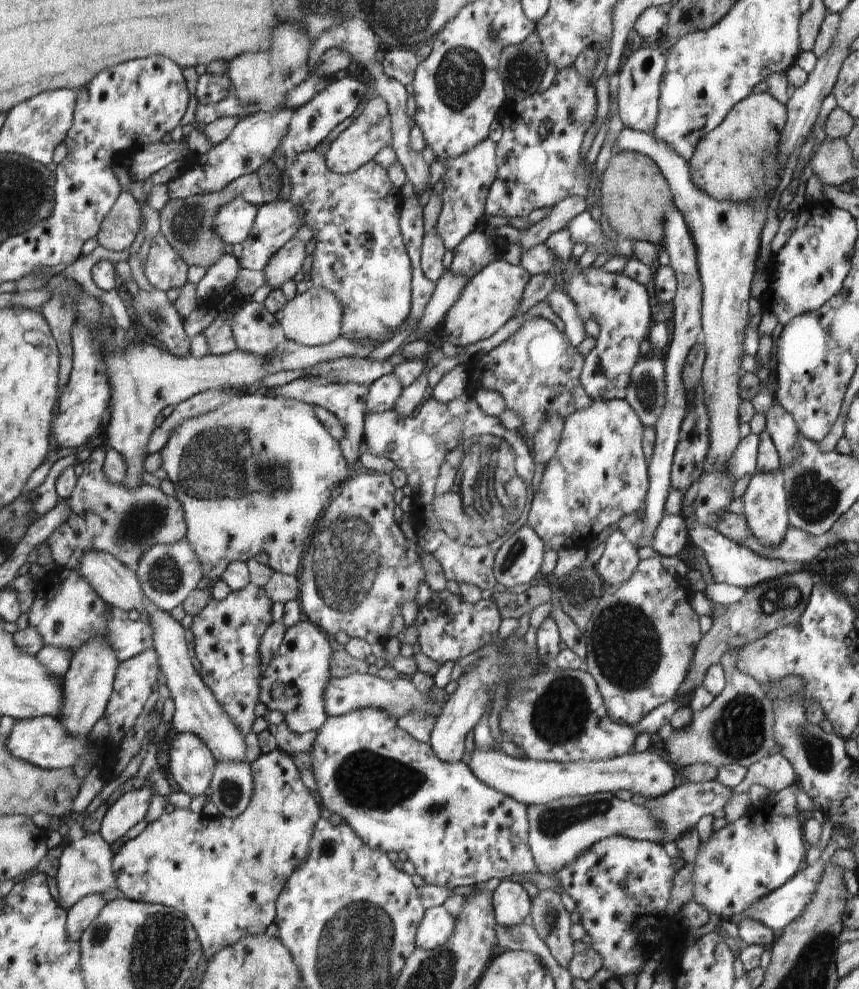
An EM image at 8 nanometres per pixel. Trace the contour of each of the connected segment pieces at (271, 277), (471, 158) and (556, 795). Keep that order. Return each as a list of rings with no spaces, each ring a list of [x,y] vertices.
[[[292,238],[274,252],[262,270],[267,284],[277,289],[284,282],[294,278],[304,262],[305,256],[307,256],[305,245],[306,243],[301,240]]]
[[[486,139],[477,144],[472,151],[465,152],[456,159],[445,160],[444,166],[443,204],[434,229],[442,238],[446,251],[453,251],[470,232],[476,230],[476,224],[484,216],[484,202],[487,202],[490,184],[497,180],[496,143]]]
[[[656,747],[641,753],[620,755],[610,760],[567,763],[537,761],[528,756],[517,758],[506,755],[500,749],[478,751],[475,748],[468,764],[478,780],[497,789],[498,792],[514,797],[527,807],[543,805],[565,796],[615,794],[618,791],[628,791],[653,799],[668,794],[680,781],[678,770],[660,756]]]

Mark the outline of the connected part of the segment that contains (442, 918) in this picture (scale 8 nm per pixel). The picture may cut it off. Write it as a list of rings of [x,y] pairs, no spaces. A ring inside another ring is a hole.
[[[442,905],[429,908],[417,928],[416,945],[422,951],[445,945],[453,934],[455,922]]]

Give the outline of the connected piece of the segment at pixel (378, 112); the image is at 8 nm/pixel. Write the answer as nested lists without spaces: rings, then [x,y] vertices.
[[[374,97],[368,101],[362,113],[352,124],[330,144],[330,148],[326,148],[325,160],[331,170],[345,175],[372,161],[381,148],[391,146],[391,140],[391,118],[388,107],[380,97]]]

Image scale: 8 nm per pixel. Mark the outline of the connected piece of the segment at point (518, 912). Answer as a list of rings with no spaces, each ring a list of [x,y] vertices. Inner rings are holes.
[[[502,879],[494,890],[496,922],[504,928],[521,925],[529,918],[531,898],[521,883]]]

